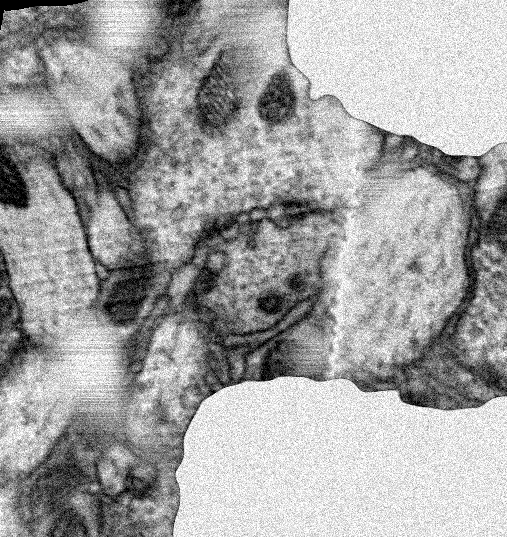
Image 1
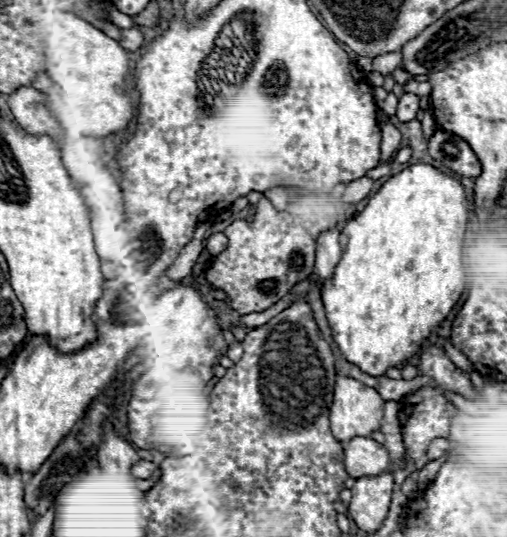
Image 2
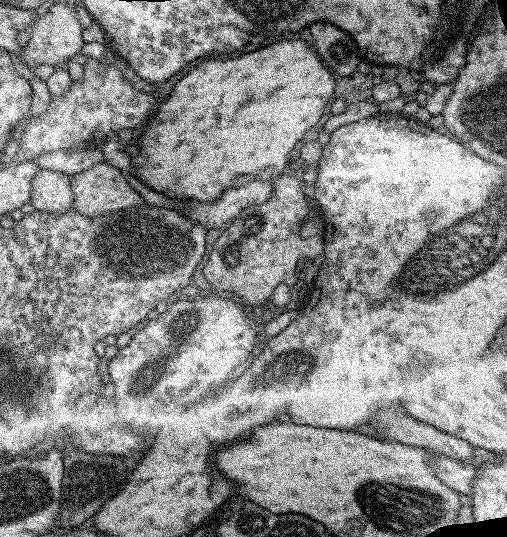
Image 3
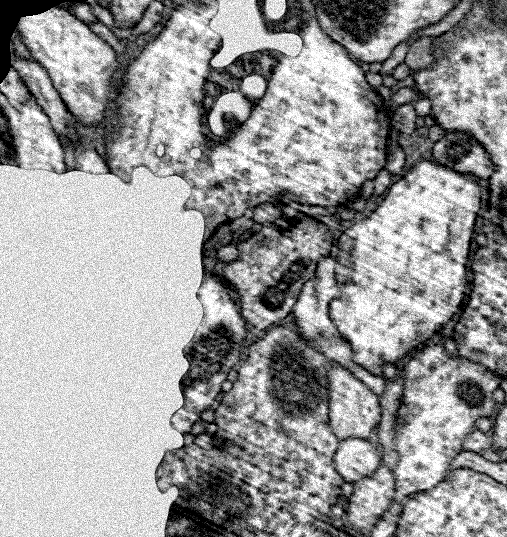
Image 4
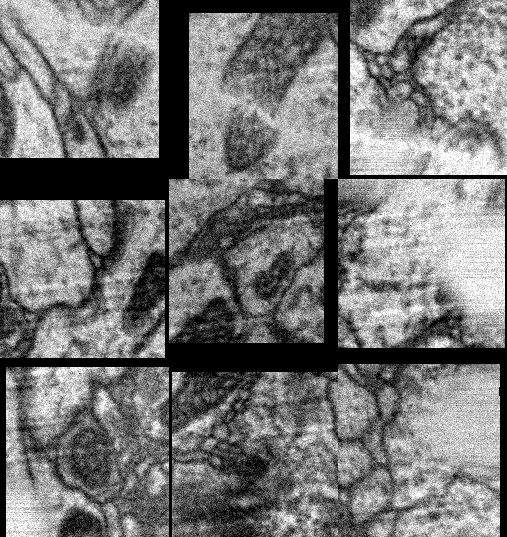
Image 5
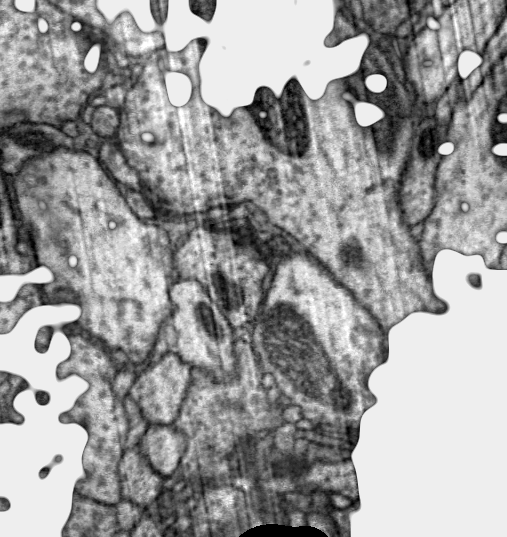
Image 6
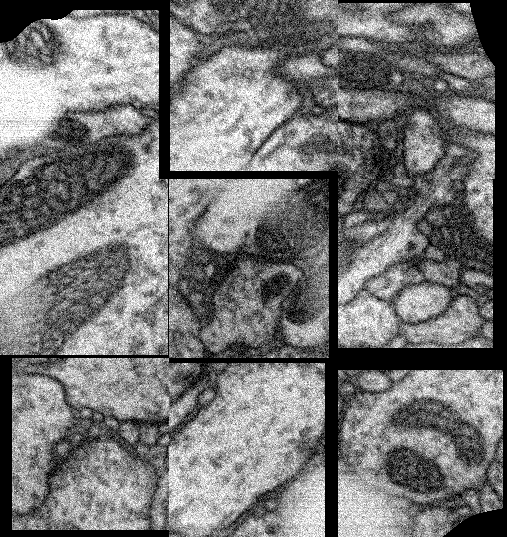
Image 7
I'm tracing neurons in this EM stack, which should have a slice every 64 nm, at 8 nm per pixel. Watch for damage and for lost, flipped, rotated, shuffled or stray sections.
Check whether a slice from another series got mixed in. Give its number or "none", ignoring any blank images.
none

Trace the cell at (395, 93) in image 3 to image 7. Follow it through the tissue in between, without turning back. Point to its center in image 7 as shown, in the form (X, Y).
(149, 434)

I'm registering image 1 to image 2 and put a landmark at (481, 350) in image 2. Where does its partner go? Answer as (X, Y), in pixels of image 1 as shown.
(484, 350)

